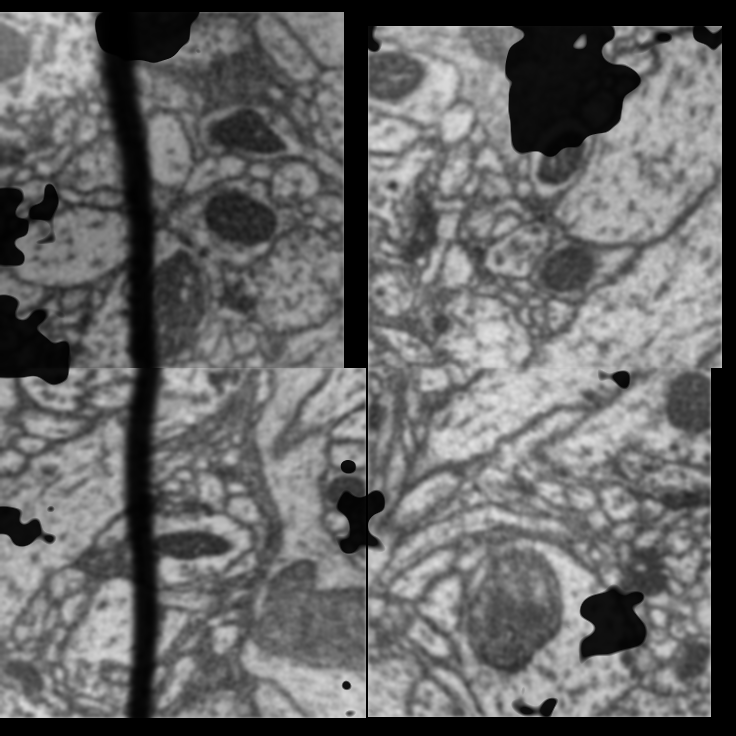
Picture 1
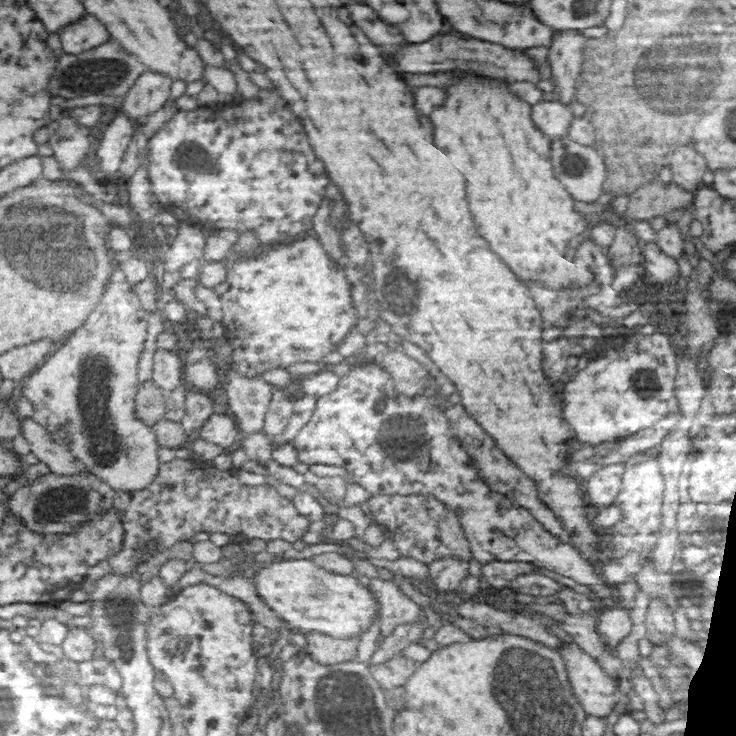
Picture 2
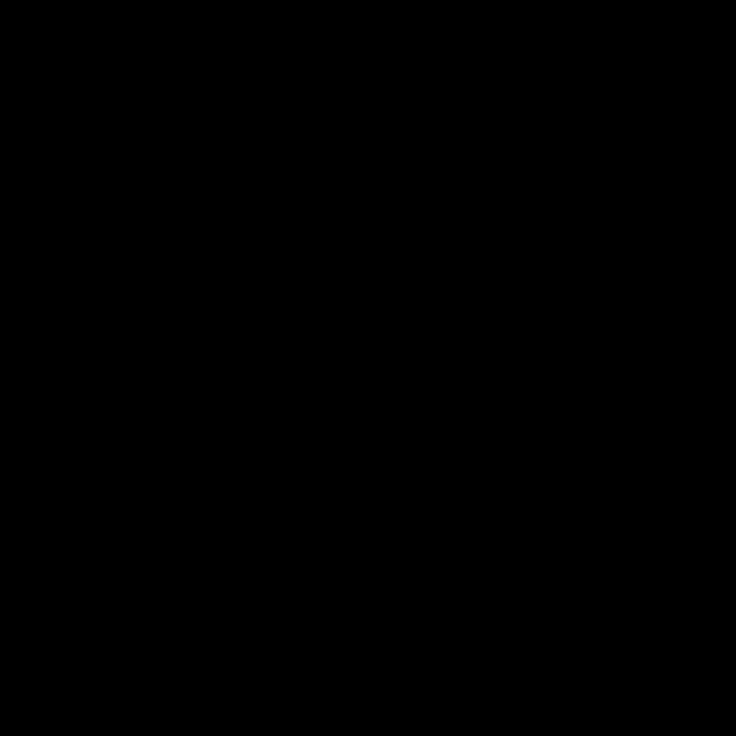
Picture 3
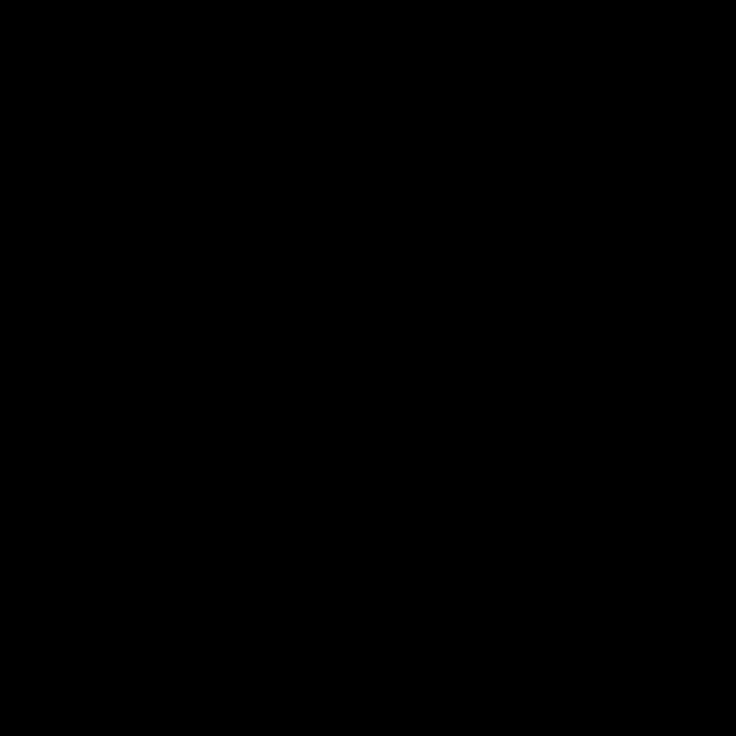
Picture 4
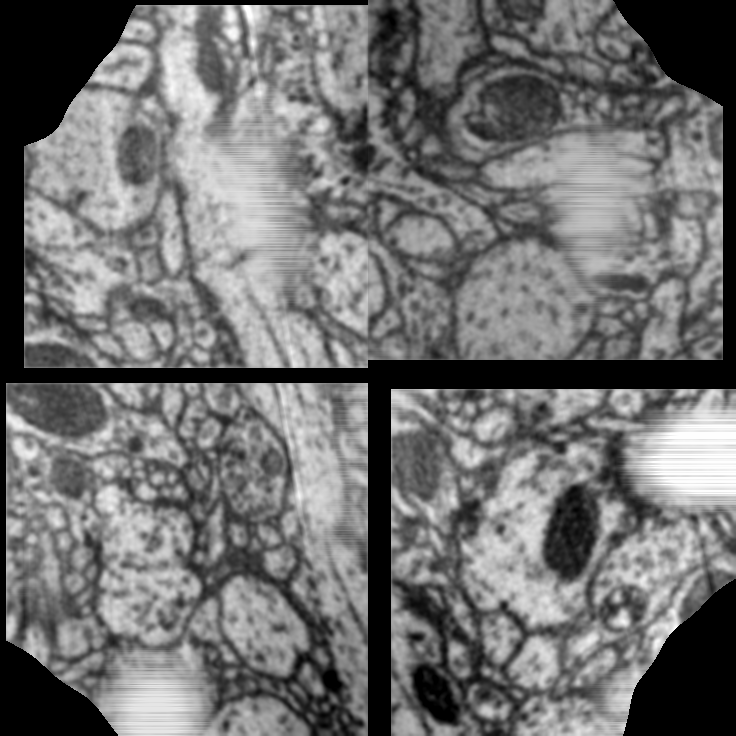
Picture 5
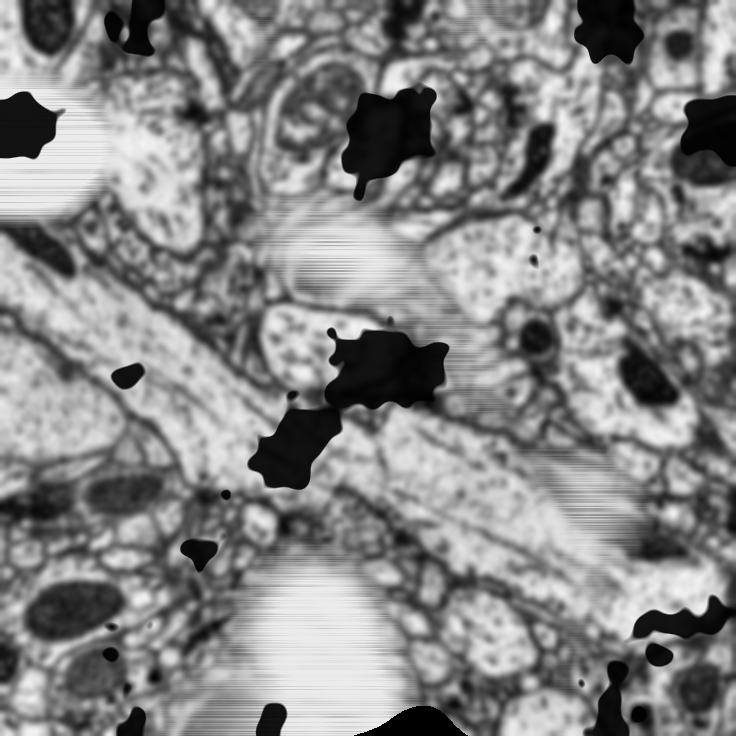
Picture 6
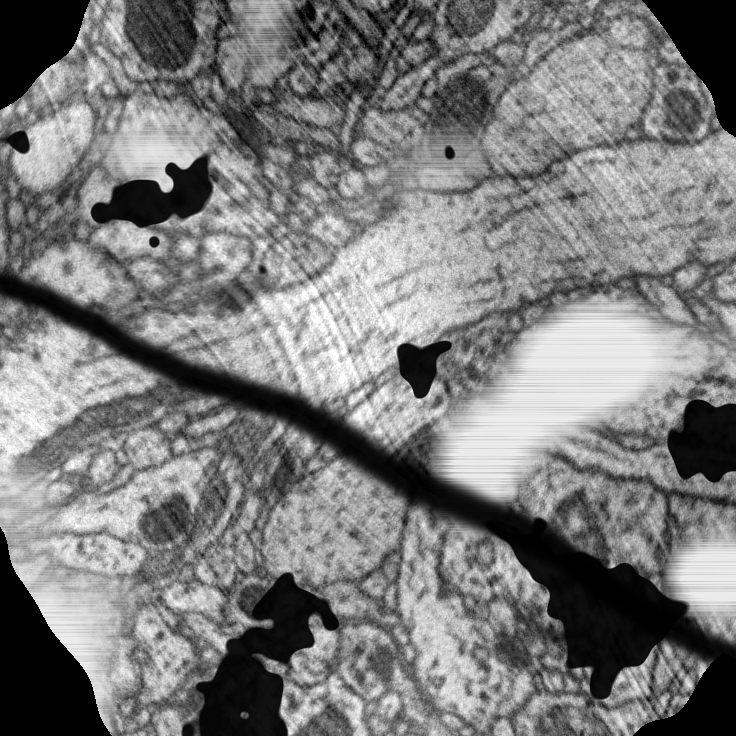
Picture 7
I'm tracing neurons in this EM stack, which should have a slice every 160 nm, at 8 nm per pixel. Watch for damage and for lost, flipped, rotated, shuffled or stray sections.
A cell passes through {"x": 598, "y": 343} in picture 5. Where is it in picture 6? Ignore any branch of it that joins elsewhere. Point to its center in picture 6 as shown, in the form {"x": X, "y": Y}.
{"x": 610, "y": 265}

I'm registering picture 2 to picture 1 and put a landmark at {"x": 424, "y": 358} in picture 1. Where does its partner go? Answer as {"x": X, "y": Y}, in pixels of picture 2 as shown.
{"x": 675, "y": 418}

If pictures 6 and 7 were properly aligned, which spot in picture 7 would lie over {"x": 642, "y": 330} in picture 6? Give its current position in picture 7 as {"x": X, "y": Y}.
{"x": 213, "y": 581}

